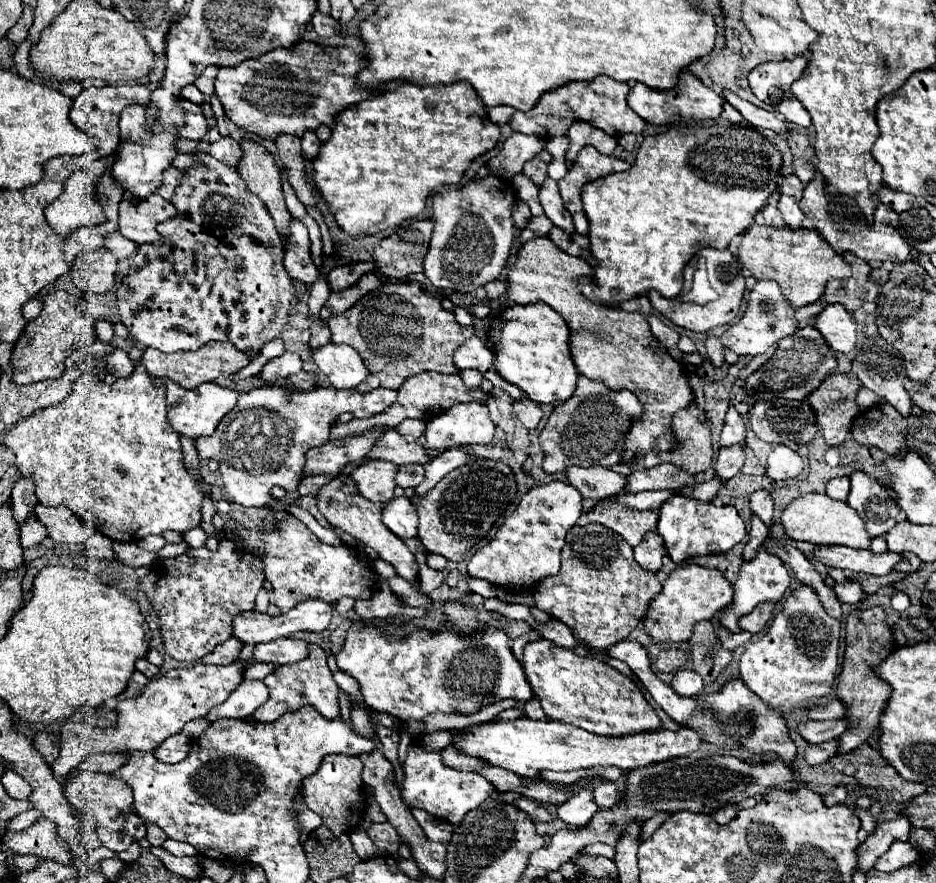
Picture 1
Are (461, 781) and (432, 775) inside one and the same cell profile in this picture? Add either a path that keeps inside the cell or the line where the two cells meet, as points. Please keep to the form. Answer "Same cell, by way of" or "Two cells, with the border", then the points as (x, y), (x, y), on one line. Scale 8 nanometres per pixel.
Same cell, by way of (447, 774)

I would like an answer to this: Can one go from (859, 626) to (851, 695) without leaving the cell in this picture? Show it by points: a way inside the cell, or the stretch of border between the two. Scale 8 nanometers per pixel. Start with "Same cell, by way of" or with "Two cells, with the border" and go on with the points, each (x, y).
Same cell, by way of (859, 660)

